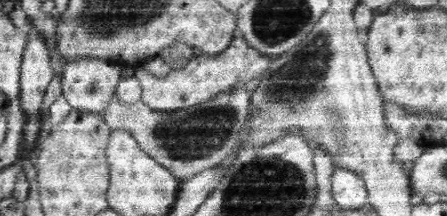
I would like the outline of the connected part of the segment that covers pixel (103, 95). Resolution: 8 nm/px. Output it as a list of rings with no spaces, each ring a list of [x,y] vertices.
[[[81,57],[67,62],[59,75],[62,96],[72,108],[104,113],[116,91],[122,68],[105,59]]]

